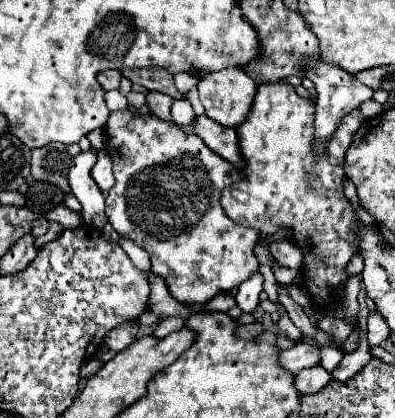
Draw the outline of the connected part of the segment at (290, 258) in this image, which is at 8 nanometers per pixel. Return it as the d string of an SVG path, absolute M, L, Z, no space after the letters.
M278 242L278 244L272 244L272 246L270 246L270 252L272 252L272 256L274 256L282 266L294 268L294 270L300 268L302 254L300 254L300 250L296 248L296 244Z

